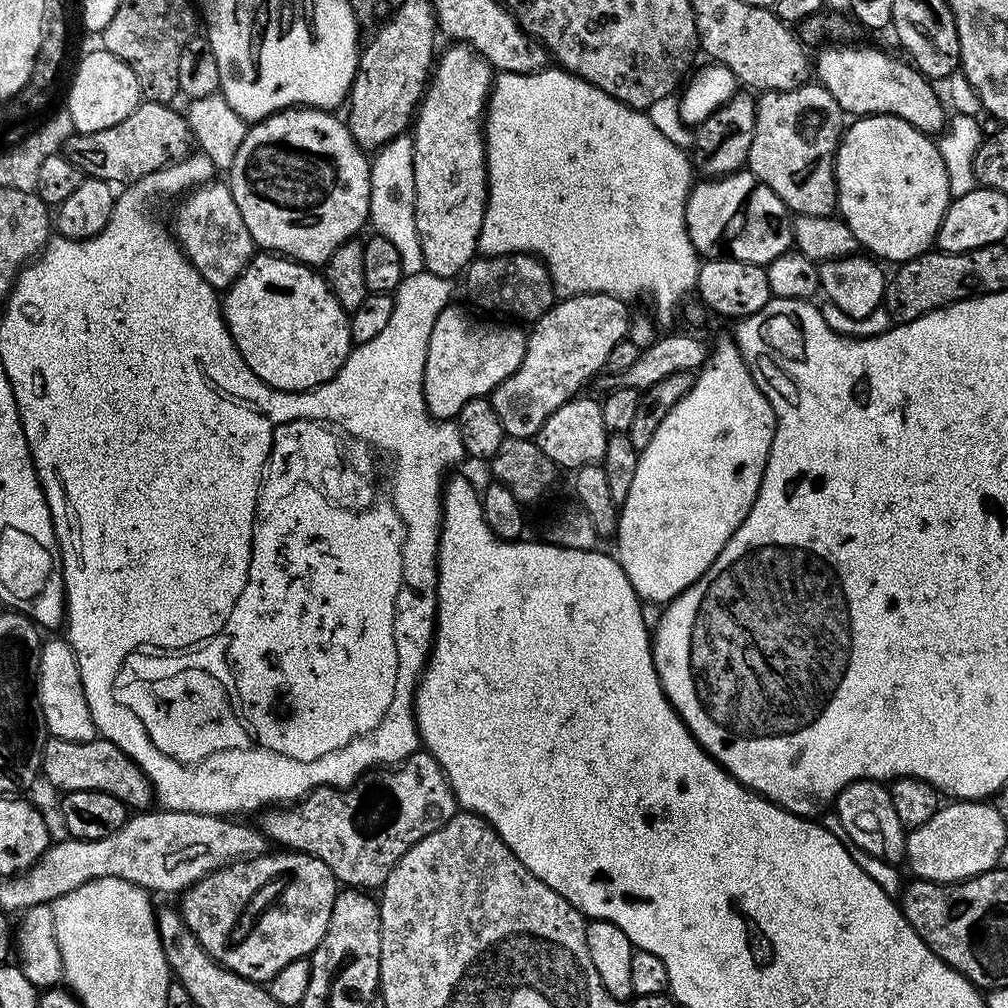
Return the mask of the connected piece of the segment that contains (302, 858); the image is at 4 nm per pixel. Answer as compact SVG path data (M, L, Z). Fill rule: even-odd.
M272 850L263 856L255 856L252 860L237 860L235 864L227 864L224 868L219 868L217 872L203 876L198 883L184 889L179 897L179 900L181 900L180 904L178 903L178 911L180 917L186 922L186 926L190 926L194 938L206 950L206 954L214 957L223 968L228 968L234 974L238 974L247 980L267 982L274 978L274 974L278 974L278 970L282 970L282 966L290 966L290 962L311 957L312 952L322 942L322 938L326 934L326 926L330 926L330 910L334 910L337 891L338 882L334 878L330 866L326 866L326 862L322 862L322 858L314 858L305 852ZM283 876L292 876L292 881L286 888L284 888Z

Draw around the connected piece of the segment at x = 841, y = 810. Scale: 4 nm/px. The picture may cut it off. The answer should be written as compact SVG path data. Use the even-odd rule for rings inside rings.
M855 780L840 791L834 801L834 811L842 820L846 834L854 842L855 848L861 848L874 858L885 860L888 864L899 865L905 859L908 850L908 837L902 822L898 822L898 813L894 811L894 802L890 802L889 785L878 780Z

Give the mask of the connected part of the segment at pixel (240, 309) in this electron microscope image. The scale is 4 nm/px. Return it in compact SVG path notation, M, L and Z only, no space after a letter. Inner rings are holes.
M275 254L253 256L244 273L223 293L222 307L224 309L224 321L234 338L234 346L238 346L238 354L242 354L246 366L250 366L250 370L254 370L254 374L258 374L258 378L262 378L262 382L266 382L271 388L277 388L279 392L309 392L311 388L317 388L326 382L330 382L330 378L334 378L338 374L338 370L346 362L349 352L354 347L348 325L349 313L345 312L344 307L338 302L338 298L334 298L334 294L323 275L315 267L300 264L297 260L289 260L287 256Z

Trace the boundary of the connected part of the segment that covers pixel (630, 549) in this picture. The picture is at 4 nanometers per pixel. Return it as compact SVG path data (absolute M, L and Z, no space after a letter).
M735 339L720 340L716 345L713 343L710 348L708 363L699 369L686 398L682 398L678 402L678 406L674 406L674 410L670 410L670 414L666 414L666 418L662 418L658 430L654 430L654 438L650 438L650 442L646 442L646 446L639 449L638 470L634 474L633 484L630 485L630 494L626 494L626 502L619 505L620 525L617 526L614 537L614 543L616 543L614 552L626 578L630 578L630 582L641 601L648 603L649 600L652 604L660 604L659 606L667 605L668 601L685 592L698 578L702 578L714 562L714 558L718 558L718 554L722 554L722 546L726 546L726 542L732 537L734 530L738 530L738 526L742 526L746 514L750 514L750 506L754 506L754 498L762 486L762 474L766 470L770 446L774 442L775 429L776 415L774 410L762 394L760 387L754 382L748 364L742 358Z

